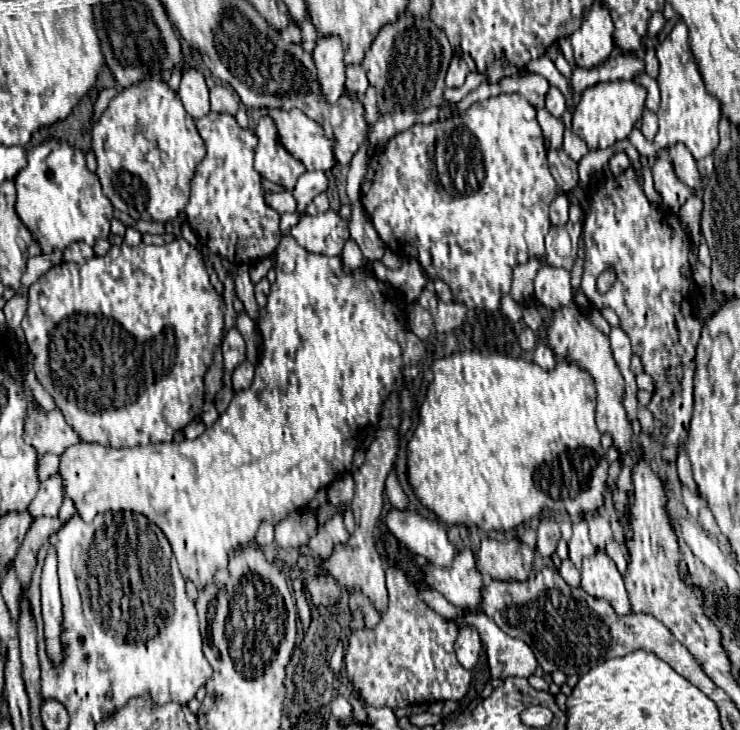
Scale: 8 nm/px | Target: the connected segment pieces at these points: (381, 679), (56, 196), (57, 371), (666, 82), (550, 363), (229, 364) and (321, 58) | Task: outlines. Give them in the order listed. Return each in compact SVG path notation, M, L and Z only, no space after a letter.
M386 570L388 610L372 630L374 642L368 642L368 628L352 630L344 654L346 674L364 704L380 708L404 708L408 704L430 704L444 700L462 700L470 688L470 672L460 666L454 654L458 628L430 610L416 594L404 572Z
M48 140L36 148L28 151L28 164L22 168L16 178L16 212L24 226L32 232L34 240L42 246L42 252L52 252L52 250L64 250L72 242L86 242L88 246L94 246L98 238L108 238L110 236L110 220L112 220L112 204L110 200L102 194L100 180L94 172L86 168L86 158L84 152L78 148L72 148L68 142L60 140Z
M176 238L164 246L138 244L130 248L126 244L116 244L110 248L106 256L94 256L92 260L86 260L80 266L72 262L62 262L50 268L46 274L42 274L28 288L28 308L22 320L22 330L26 336L28 348L34 354L34 372L36 372L38 382L54 398L66 422L78 432L78 436L84 442L98 442L98 444L112 446L112 448L138 446L138 444L150 444L150 442L172 442L178 430L182 430L186 424L190 424L194 418L202 414L204 374L208 366L212 364L214 348L224 338L224 302L222 302L222 296L210 284L200 250L188 244L184 238Z
M676 22L672 32L666 36L666 40L656 48L656 58L660 62L660 74L656 80L662 94L662 104L658 110L658 126L660 126L658 134L648 146L641 146L639 129L634 128L628 139L639 154L647 158L651 157L652 151L658 152L676 142L684 142L696 160L712 154L718 144L718 122L722 116L720 102L714 96L710 96L704 88L702 76L690 52L688 28L684 22Z
M538 344L534 350L534 362L542 368L542 370L552 370L554 368L554 356L552 350L546 344Z
M232 328L224 342L222 342L222 354L224 354L224 368L228 372L232 372L240 362L246 360L246 346L244 346L244 338L240 336L240 332L236 328Z
M336 36L318 38L316 48L312 52L316 70L318 70L318 82L320 90L326 102L334 104L344 94L344 50L342 42Z

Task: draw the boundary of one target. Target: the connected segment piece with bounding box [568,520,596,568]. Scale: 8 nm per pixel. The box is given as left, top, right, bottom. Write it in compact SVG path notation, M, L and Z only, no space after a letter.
M584 520L576 522L572 526L572 538L568 542L568 548L570 548L570 560L576 564L576 568L580 568L582 558L592 556L596 552L596 548L592 546L592 542L588 538L588 526Z

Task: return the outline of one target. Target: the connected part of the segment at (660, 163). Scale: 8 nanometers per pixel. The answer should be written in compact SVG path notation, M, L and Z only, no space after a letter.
M660 154L658 160L652 166L652 176L654 176L654 188L662 196L662 202L668 210L678 212L678 208L686 202L688 196L692 196L692 190L678 180L674 174L674 168L668 160L666 154Z

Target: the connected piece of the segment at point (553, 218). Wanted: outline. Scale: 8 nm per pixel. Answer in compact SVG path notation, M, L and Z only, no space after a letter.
M558 194L556 200L550 204L550 224L564 226L566 222L568 222L568 198L564 194Z

